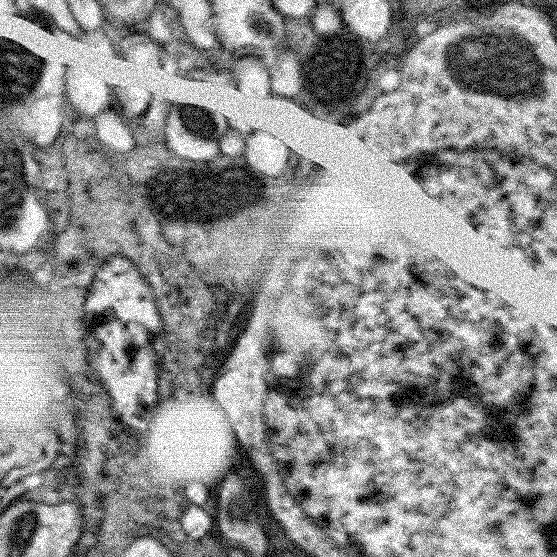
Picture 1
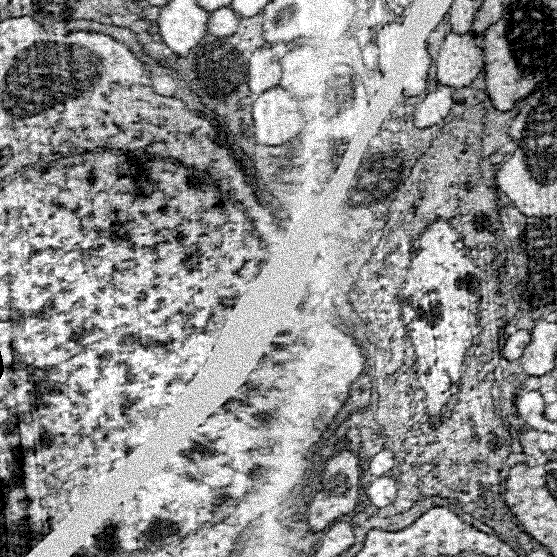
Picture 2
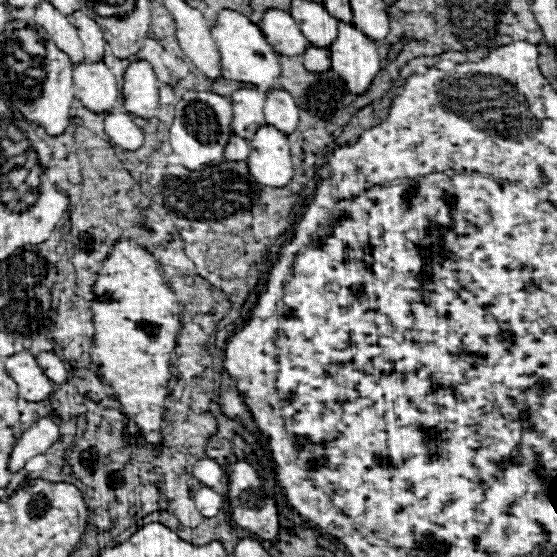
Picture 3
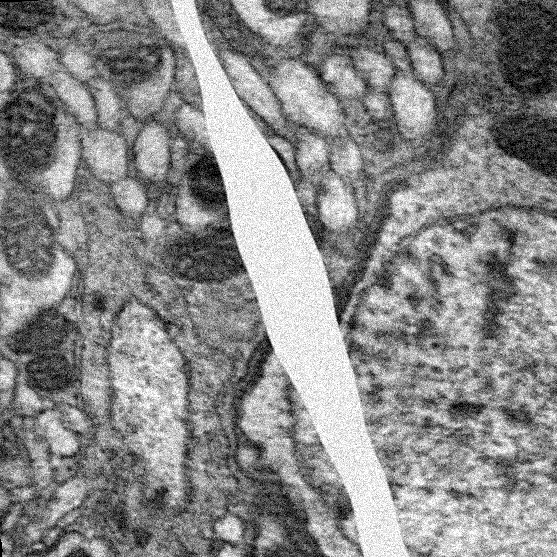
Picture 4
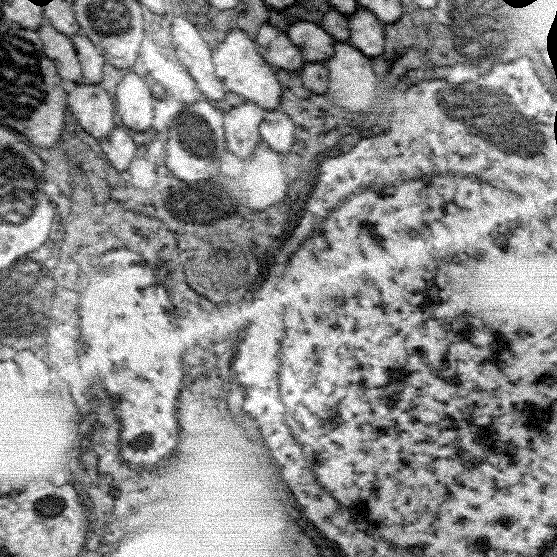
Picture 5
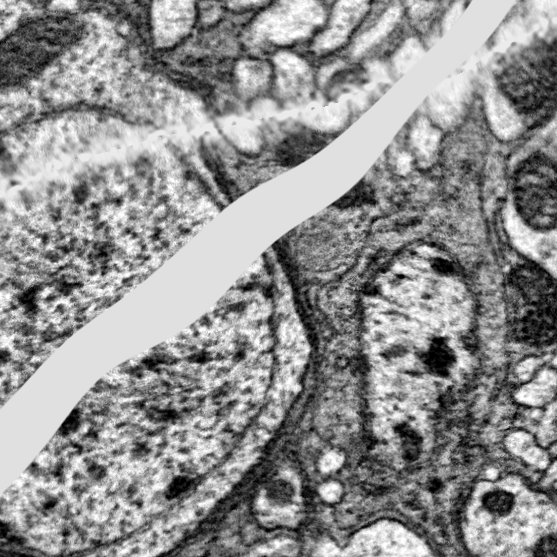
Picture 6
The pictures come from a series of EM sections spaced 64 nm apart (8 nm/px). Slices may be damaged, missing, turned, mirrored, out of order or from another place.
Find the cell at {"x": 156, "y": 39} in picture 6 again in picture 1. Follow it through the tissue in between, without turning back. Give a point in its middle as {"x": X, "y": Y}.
{"x": 366, "y": 8}

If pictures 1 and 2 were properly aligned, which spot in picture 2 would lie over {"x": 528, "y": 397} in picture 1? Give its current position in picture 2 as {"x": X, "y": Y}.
{"x": 17, "y": 358}

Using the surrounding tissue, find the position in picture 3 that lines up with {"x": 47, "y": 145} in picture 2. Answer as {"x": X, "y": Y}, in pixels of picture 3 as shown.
{"x": 494, "y": 164}

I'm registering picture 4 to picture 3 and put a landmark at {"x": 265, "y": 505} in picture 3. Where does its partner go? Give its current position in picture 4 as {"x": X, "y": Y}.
{"x": 294, "y": 556}

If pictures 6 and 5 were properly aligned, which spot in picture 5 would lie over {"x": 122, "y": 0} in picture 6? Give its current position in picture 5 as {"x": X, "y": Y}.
{"x": 404, "y": 73}

